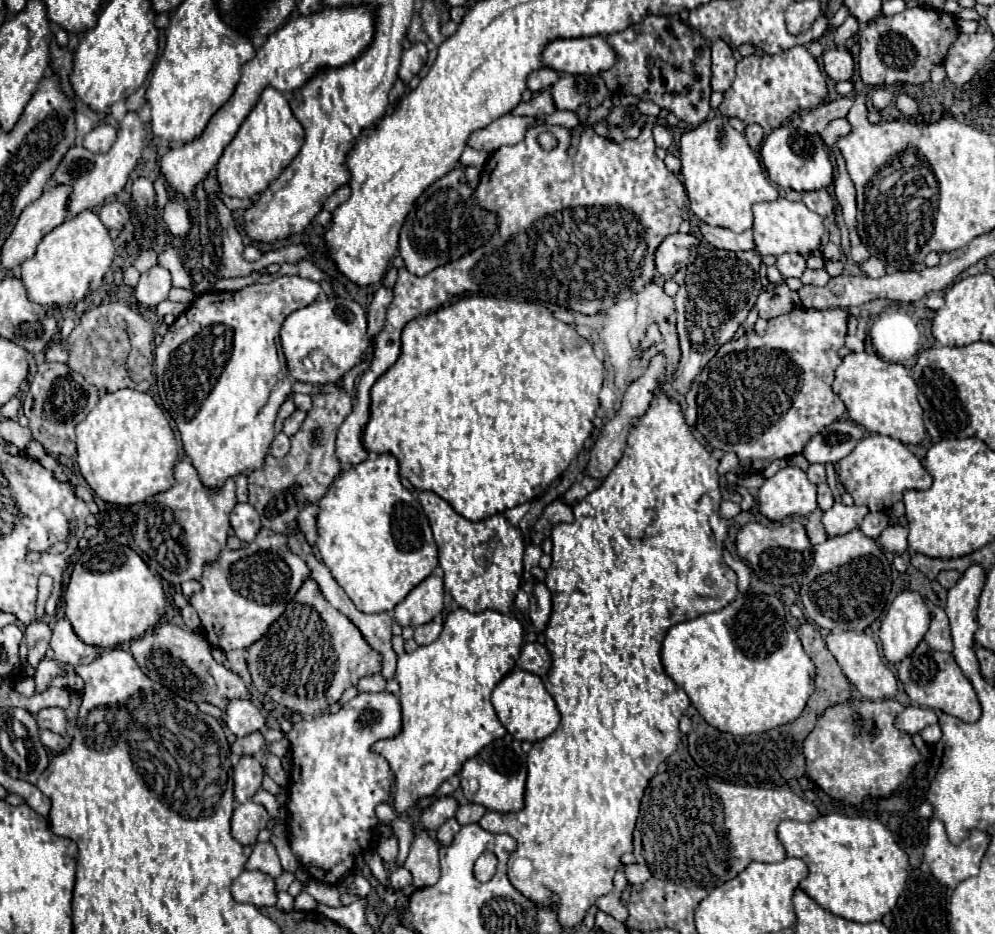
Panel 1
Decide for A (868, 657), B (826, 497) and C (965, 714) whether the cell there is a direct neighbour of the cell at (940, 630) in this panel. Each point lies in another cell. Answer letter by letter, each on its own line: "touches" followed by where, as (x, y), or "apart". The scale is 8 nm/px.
A: apart
B: apart
C: touches (935, 649)

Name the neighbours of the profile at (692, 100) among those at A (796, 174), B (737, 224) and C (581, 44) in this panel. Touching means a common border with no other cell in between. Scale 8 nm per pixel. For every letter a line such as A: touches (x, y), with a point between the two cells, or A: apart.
A: apart
B: touches (703, 121)
C: touches (614, 55)

